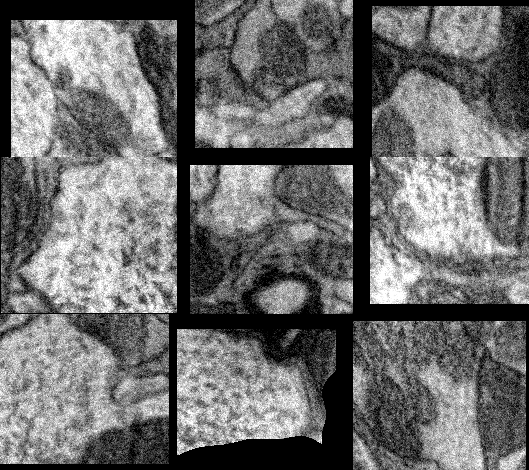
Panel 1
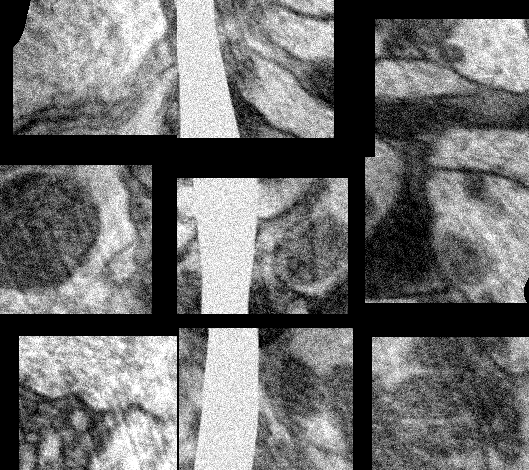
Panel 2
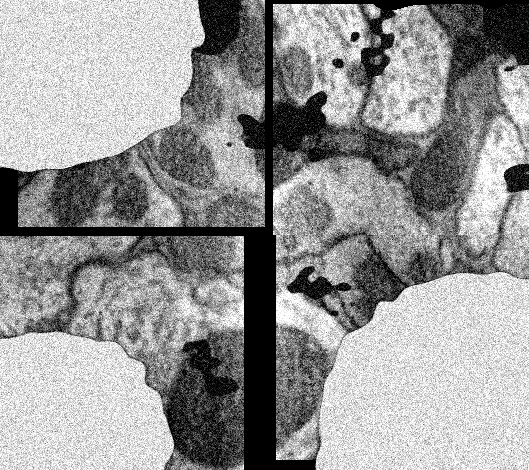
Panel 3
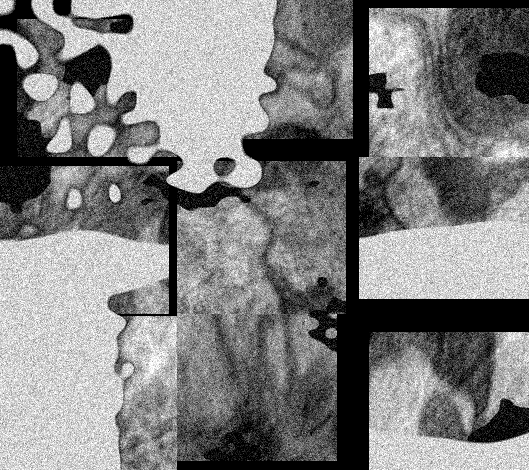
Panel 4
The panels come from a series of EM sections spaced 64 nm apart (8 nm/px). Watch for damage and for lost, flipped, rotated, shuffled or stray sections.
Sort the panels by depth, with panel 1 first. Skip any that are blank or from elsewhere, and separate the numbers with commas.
1, 4, 2, 3

